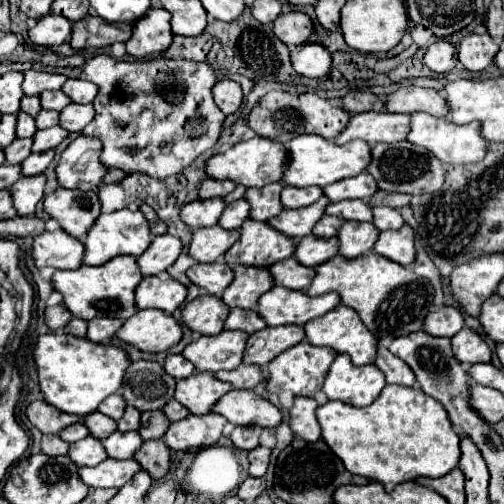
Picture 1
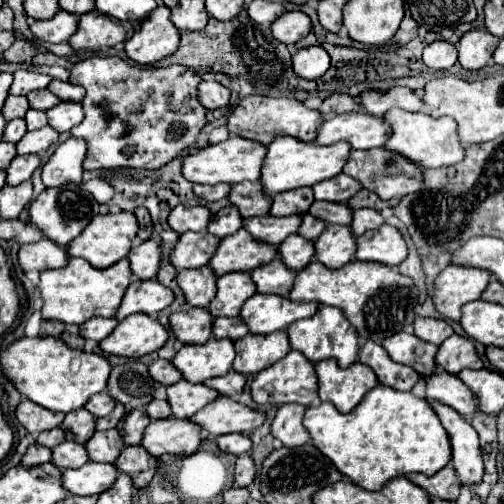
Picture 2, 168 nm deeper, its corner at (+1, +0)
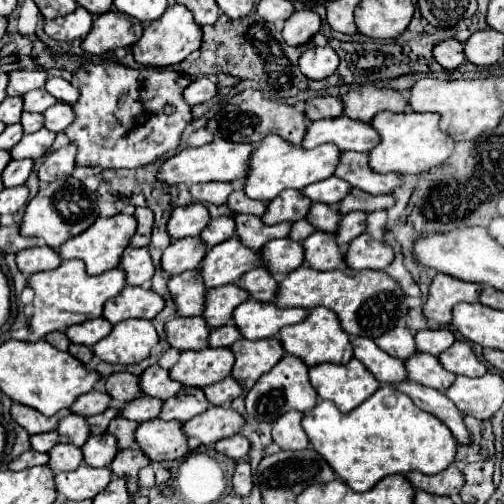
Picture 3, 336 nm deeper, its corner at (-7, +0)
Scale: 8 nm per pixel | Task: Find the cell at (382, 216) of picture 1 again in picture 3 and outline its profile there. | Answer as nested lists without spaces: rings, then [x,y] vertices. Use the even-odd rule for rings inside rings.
[[[350,212],[350,214],[344,214],[342,216],[342,222],[340,222],[340,228],[338,228],[338,244],[348,244],[352,242],[356,236],[364,234],[366,232],[366,218],[368,214],[364,212]]]

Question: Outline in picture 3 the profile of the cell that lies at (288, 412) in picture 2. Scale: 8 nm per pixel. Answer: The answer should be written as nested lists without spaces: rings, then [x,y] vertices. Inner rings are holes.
[[[290,410],[276,420],[276,424],[272,428],[272,438],[282,450],[304,450],[304,448],[308,448],[308,436],[300,424],[302,418],[304,418],[302,412]]]

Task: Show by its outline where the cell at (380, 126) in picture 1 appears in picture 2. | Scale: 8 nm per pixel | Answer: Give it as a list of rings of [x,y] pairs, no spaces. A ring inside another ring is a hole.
[[[364,112],[336,114],[322,120],[318,128],[316,144],[328,146],[344,140],[354,150],[370,150],[370,148],[384,146],[388,134],[390,134],[390,126],[376,116]]]

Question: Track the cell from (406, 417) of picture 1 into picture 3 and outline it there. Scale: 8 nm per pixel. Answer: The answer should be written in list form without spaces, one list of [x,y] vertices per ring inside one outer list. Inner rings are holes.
[[[388,384],[380,386],[376,394],[372,394],[366,402],[362,402],[348,414],[342,414],[334,402],[320,400],[318,406],[312,408],[312,412],[304,414],[302,428],[308,434],[316,452],[320,452],[320,456],[324,456],[324,460],[332,466],[336,476],[356,492],[366,492],[374,488],[384,476],[390,474],[406,474],[410,470],[418,470],[422,474],[442,472],[454,462],[456,456],[456,440],[448,426],[430,412],[420,410],[406,394]]]

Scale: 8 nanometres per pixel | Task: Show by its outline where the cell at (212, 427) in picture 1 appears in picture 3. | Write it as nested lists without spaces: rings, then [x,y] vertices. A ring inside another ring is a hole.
[[[148,420],[136,430],[136,442],[152,462],[178,460],[190,454],[188,436],[178,420]]]

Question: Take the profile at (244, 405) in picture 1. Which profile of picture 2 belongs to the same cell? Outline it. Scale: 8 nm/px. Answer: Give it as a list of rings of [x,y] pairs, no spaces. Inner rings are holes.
[[[218,396],[190,418],[190,422],[198,424],[202,430],[214,436],[230,432],[252,432],[254,428],[262,426],[264,420],[264,414],[224,396]]]

